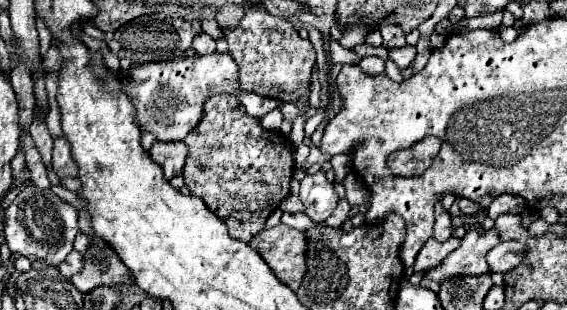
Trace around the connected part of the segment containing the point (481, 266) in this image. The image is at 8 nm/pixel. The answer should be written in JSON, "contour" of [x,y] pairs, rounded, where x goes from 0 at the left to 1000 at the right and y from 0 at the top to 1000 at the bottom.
{"contour":[[[831,739],[820,752],[813,797],[802,803],[795,823],[788,823],[788,835],[774,861],[753,874],[753,894],[778,913],[802,887],[859,881],[862,861],[859,861],[855,823],[877,784],[884,784],[877,739],[862,739],[862,745],[859,739]]]}

